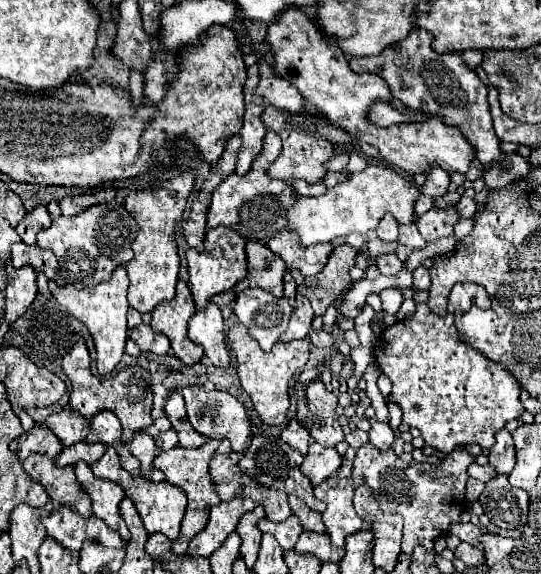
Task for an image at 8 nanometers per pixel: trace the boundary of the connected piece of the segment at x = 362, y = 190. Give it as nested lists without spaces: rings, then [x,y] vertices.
[[[371,163],[365,171],[347,177],[319,197],[297,197],[295,203],[287,209],[285,229],[295,233],[301,245],[309,247],[317,243],[329,243],[337,237],[347,237],[349,233],[365,235],[379,225],[385,213],[391,213],[401,225],[407,225],[413,221],[413,207],[419,195],[421,189],[415,187],[405,175],[381,163]]]

